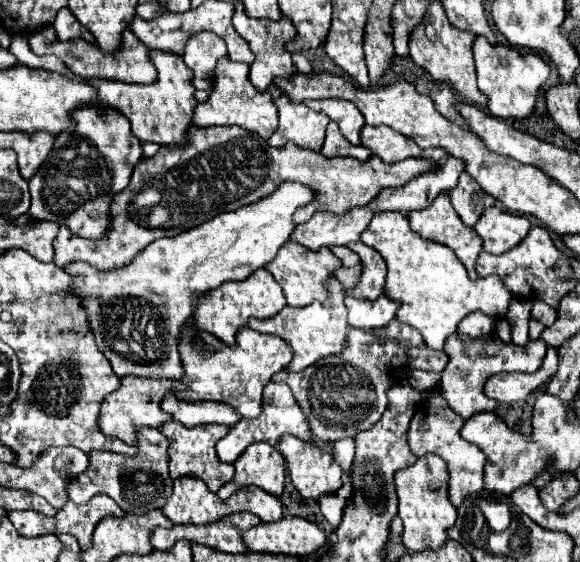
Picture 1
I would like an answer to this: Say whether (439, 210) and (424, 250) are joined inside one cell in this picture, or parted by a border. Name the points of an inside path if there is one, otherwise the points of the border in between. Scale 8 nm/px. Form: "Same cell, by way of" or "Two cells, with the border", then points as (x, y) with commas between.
Two cells, with the border (407, 214), (411, 230), (416, 232), (416, 235), (421, 236), (425, 240), (430, 240), (432, 243), (448, 246), (463, 263), (469, 276), (472, 278)

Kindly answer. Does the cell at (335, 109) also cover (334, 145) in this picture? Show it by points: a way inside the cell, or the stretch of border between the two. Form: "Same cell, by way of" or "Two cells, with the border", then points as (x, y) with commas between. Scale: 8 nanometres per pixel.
Two cells, with the border (330, 121), (336, 122), (339, 125), (341, 134), (351, 144), (354, 144), (355, 146), (361, 145)

